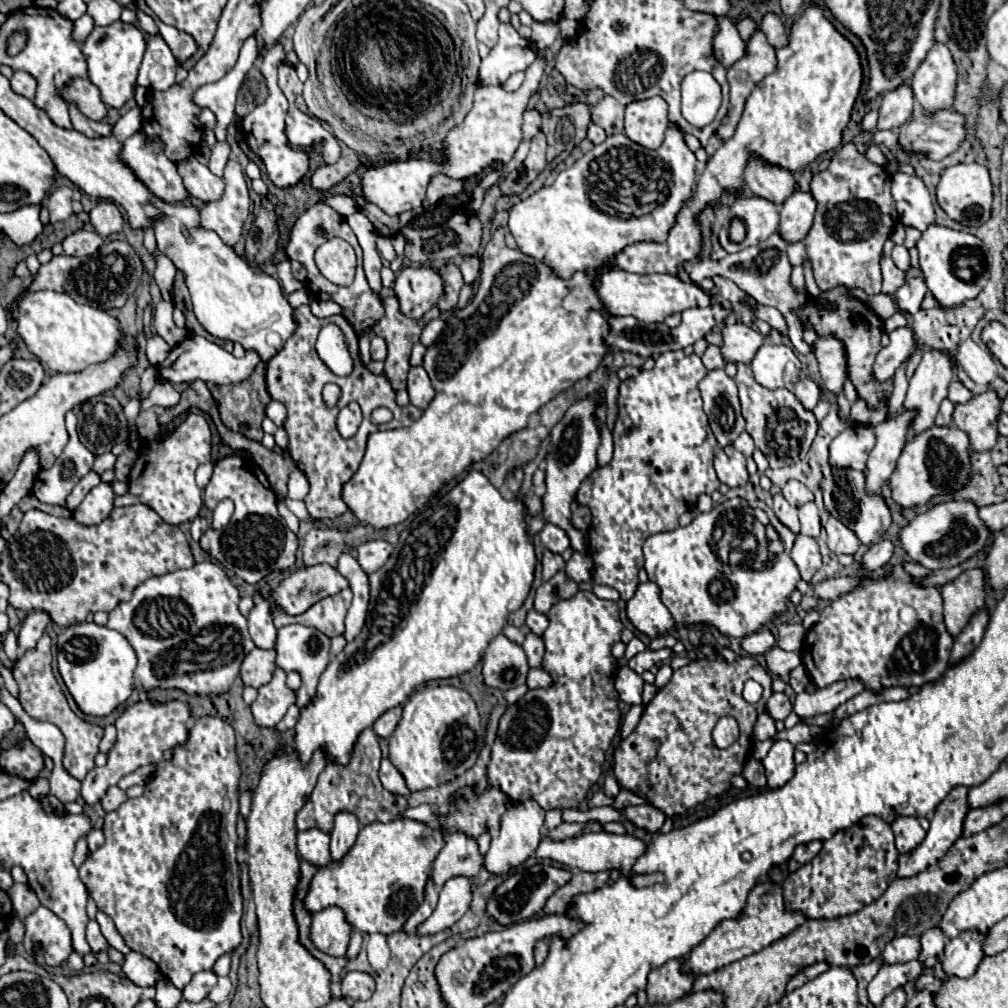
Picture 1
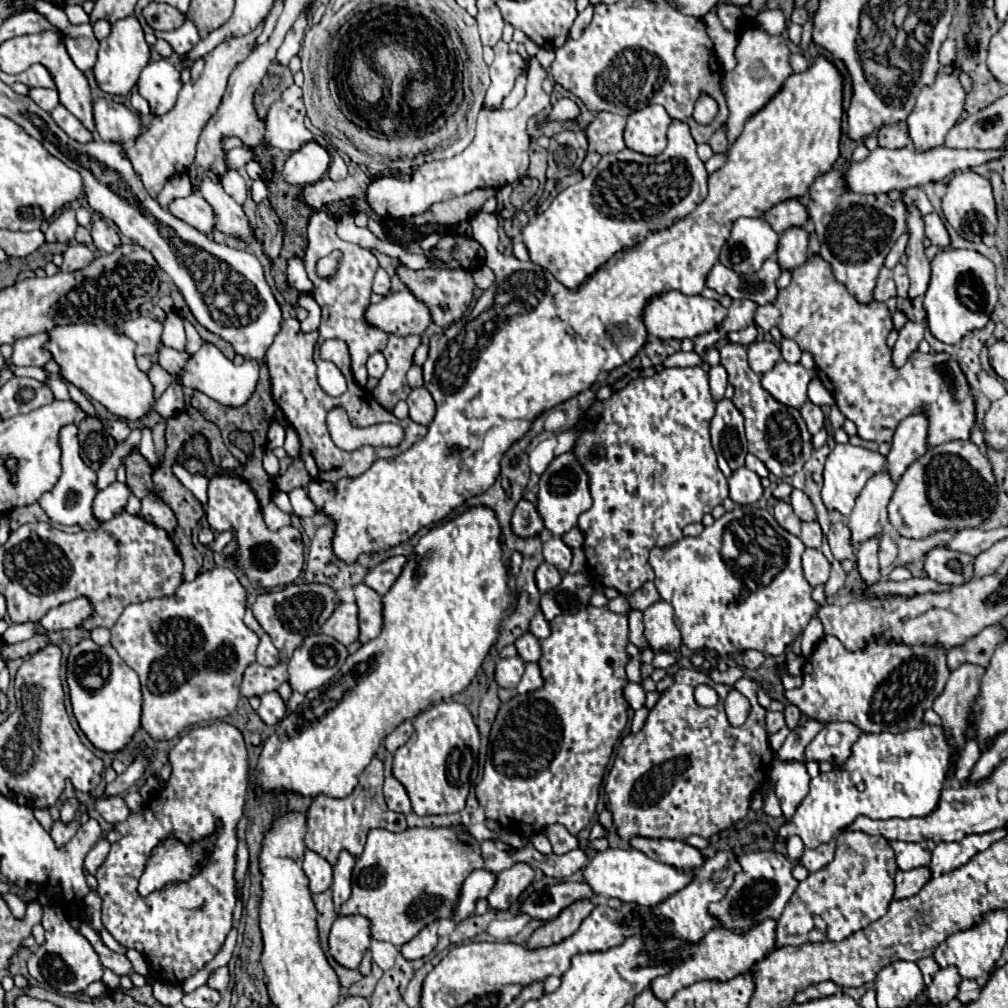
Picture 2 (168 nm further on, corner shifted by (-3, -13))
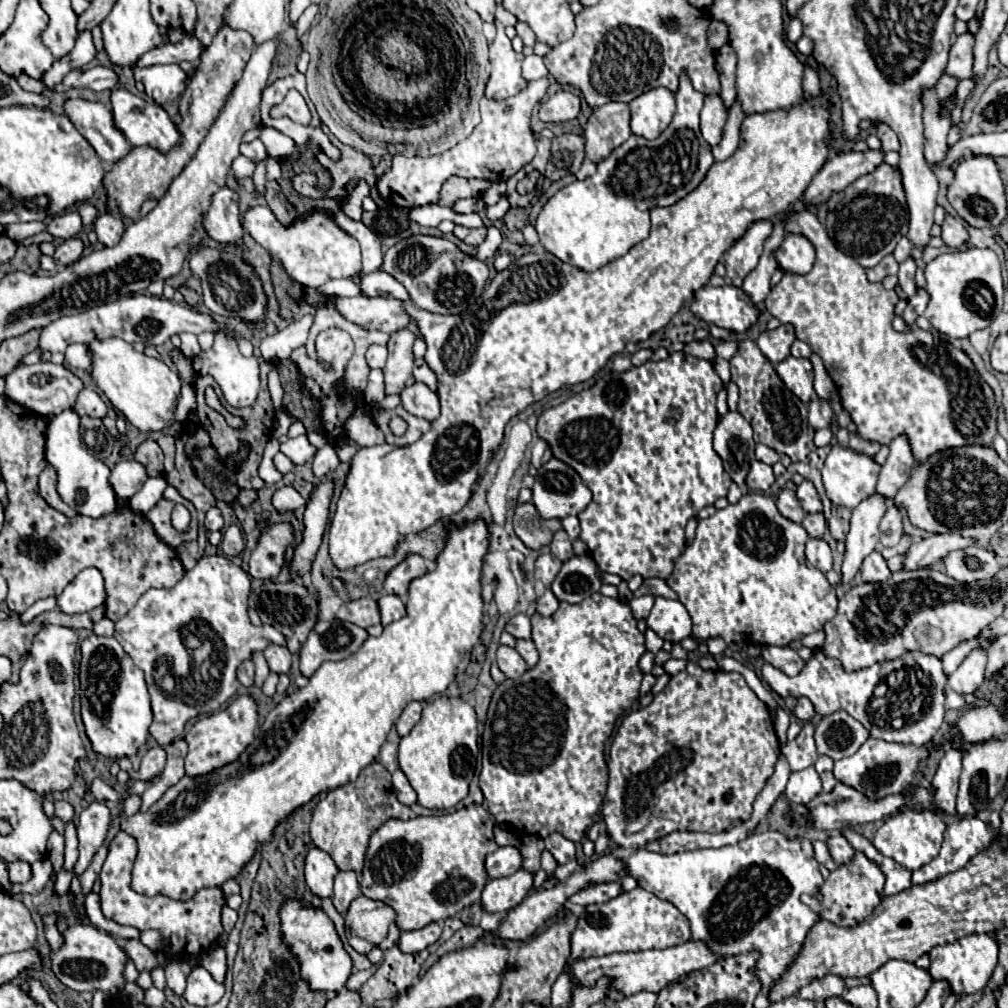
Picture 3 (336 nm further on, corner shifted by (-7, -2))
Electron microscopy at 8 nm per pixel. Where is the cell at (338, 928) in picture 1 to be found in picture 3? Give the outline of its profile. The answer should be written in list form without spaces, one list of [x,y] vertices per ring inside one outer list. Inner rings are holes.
[[[357,896],[345,914],[347,942],[361,954],[371,952],[375,946],[387,950],[395,946],[401,930],[395,922],[395,910],[385,902]]]

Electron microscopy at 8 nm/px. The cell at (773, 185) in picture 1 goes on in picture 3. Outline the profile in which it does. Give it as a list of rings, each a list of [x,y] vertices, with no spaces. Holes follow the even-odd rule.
[[[805,210],[787,220],[787,232],[805,236],[817,252],[811,272],[803,276],[785,274],[767,296],[767,312],[783,324],[793,324],[797,338],[807,342],[821,356],[829,376],[841,396],[843,408],[851,414],[857,434],[863,440],[889,444],[899,434],[905,434],[911,444],[915,462],[923,464],[931,454],[961,446],[993,446],[997,436],[997,406],[993,390],[981,380],[973,362],[963,350],[957,350],[931,332],[913,328],[909,334],[893,330],[893,308],[899,300],[895,290],[885,290],[881,284],[869,282],[865,270],[847,254],[839,252],[827,236],[817,216]]]

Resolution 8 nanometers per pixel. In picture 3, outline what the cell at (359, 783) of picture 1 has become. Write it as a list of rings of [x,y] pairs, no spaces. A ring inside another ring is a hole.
[[[373,762],[359,774],[355,782],[349,782],[329,792],[317,804],[309,834],[311,834],[311,842],[319,850],[327,852],[335,860],[339,870],[361,874],[371,834],[391,818],[409,820],[409,816],[411,816],[409,806],[397,802],[395,794],[391,792],[391,774],[381,764]]]

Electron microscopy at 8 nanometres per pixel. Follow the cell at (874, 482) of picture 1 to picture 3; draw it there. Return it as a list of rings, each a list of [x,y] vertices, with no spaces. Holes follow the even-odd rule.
[[[873,494],[861,502],[851,516],[851,530],[845,538],[845,560],[841,568],[841,584],[851,584],[865,556],[879,546],[879,522],[887,510],[885,498]]]

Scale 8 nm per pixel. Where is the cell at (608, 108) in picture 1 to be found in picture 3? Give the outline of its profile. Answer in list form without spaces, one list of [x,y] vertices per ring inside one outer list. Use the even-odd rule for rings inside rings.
[[[609,102],[607,106],[599,106],[593,110],[583,134],[585,156],[599,164],[629,136],[629,106],[623,102]]]

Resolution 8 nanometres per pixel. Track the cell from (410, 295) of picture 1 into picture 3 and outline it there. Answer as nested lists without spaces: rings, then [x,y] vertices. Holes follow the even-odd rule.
[[[337,298],[335,310],[365,330],[381,330],[387,334],[411,322],[395,298]]]

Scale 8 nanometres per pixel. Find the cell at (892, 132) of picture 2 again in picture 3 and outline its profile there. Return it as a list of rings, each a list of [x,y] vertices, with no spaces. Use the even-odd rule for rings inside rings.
[[[879,124],[877,126],[877,138],[881,140],[881,148],[885,152],[889,150],[899,150],[899,140],[895,138],[895,132],[887,126],[887,124]]]

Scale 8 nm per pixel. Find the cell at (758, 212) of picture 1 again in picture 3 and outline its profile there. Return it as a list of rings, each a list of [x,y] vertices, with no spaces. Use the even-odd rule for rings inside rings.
[[[761,220],[755,222],[741,240],[737,240],[725,254],[723,254],[723,262],[727,268],[727,276],[725,276],[725,284],[741,287],[743,279],[759,262],[759,256],[763,252],[763,242],[765,238],[771,234],[771,226],[773,222],[769,220]]]

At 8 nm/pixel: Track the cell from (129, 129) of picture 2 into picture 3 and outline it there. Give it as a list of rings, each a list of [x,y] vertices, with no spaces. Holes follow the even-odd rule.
[[[113,90],[111,108],[113,108],[117,128],[123,130],[123,134],[127,136],[127,140],[133,146],[151,146],[151,148],[165,154],[171,148],[175,148],[179,144],[179,140],[181,140],[181,132],[179,132],[177,124],[169,118],[169,114],[161,106],[147,104],[145,100],[141,100],[139,96],[135,96],[135,94],[127,92],[127,90]]]

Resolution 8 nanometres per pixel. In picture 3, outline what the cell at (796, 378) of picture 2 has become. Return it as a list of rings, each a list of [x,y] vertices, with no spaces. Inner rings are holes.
[[[787,356],[783,362],[779,362],[775,366],[777,374],[781,376],[781,380],[785,382],[785,386],[801,400],[801,402],[809,402],[815,396],[813,390],[813,366],[807,358],[795,358],[795,356]]]

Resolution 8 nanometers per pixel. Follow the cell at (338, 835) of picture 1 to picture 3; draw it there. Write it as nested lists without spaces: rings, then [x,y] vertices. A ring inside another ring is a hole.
[[[339,872],[335,876],[335,894],[333,894],[333,906],[339,914],[347,914],[349,904],[359,896],[359,882],[357,874],[351,872]]]

